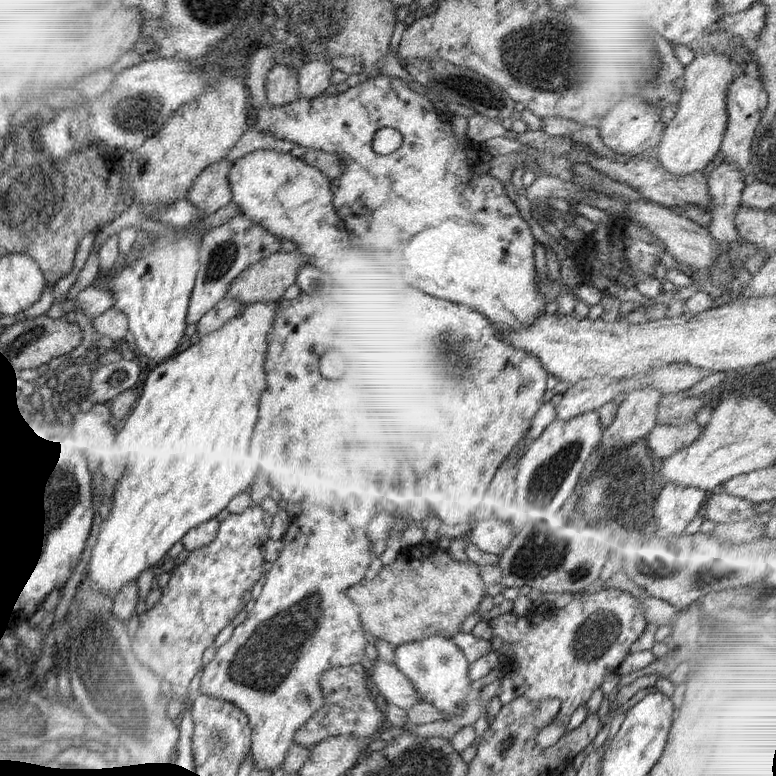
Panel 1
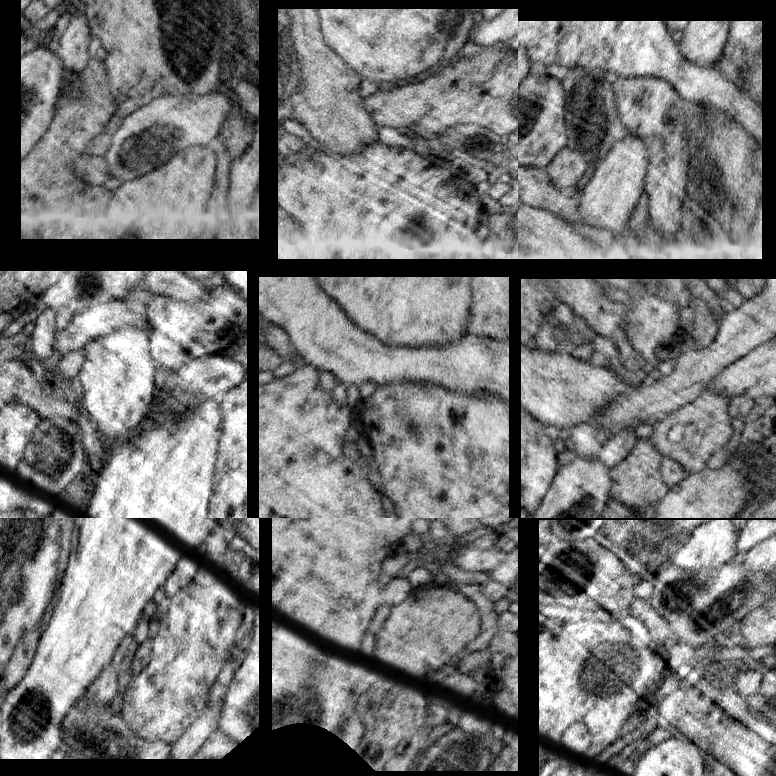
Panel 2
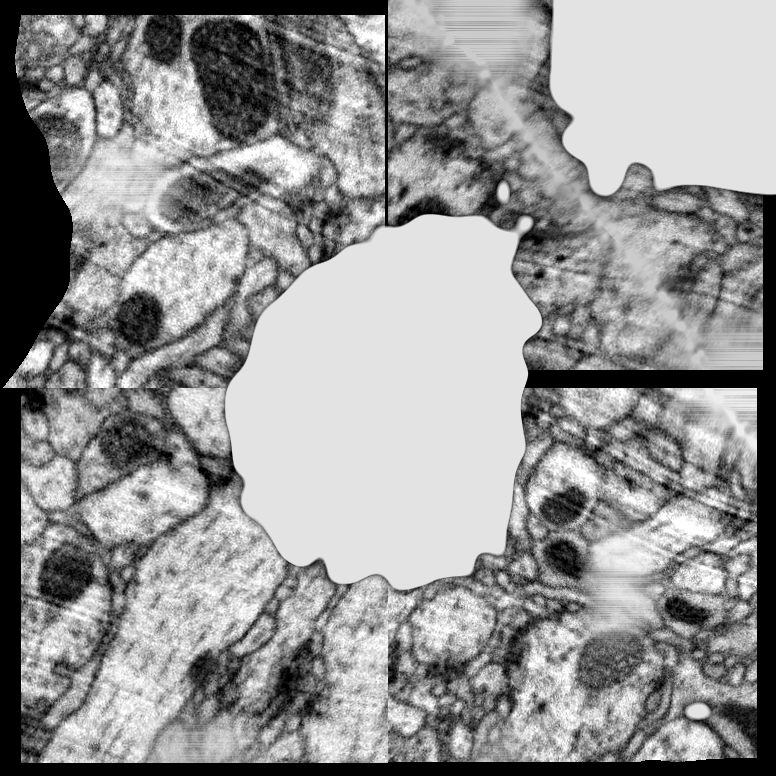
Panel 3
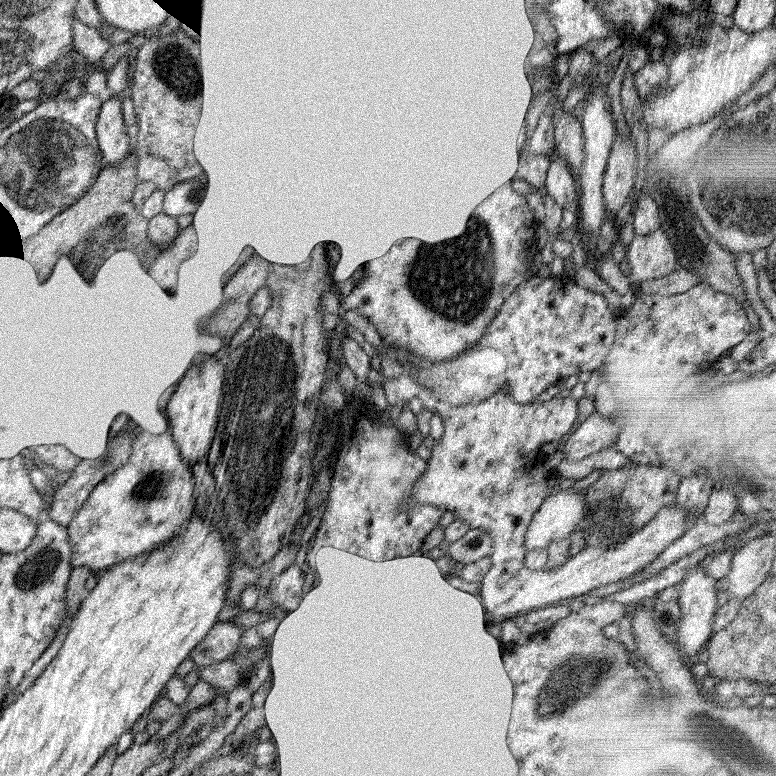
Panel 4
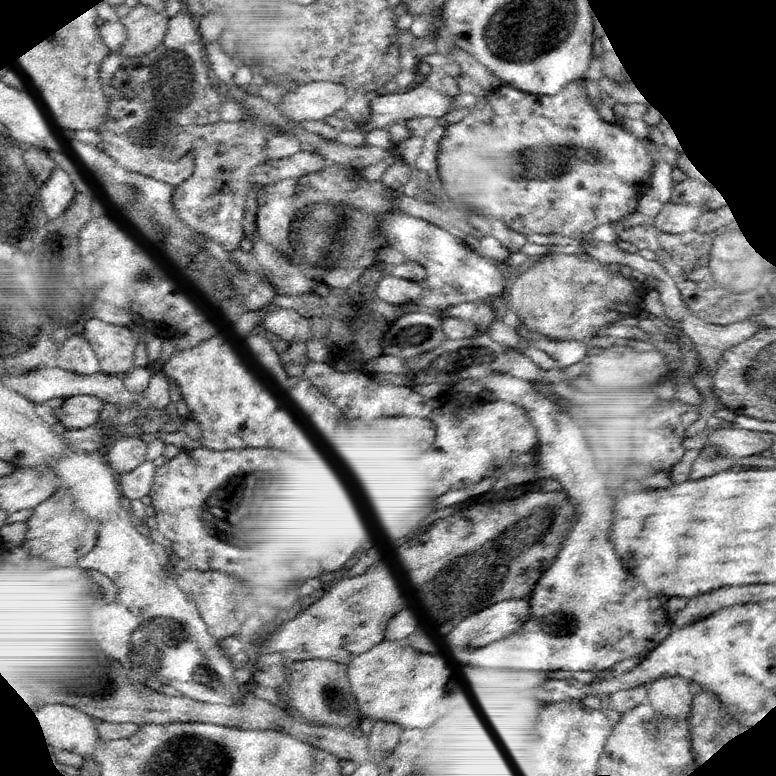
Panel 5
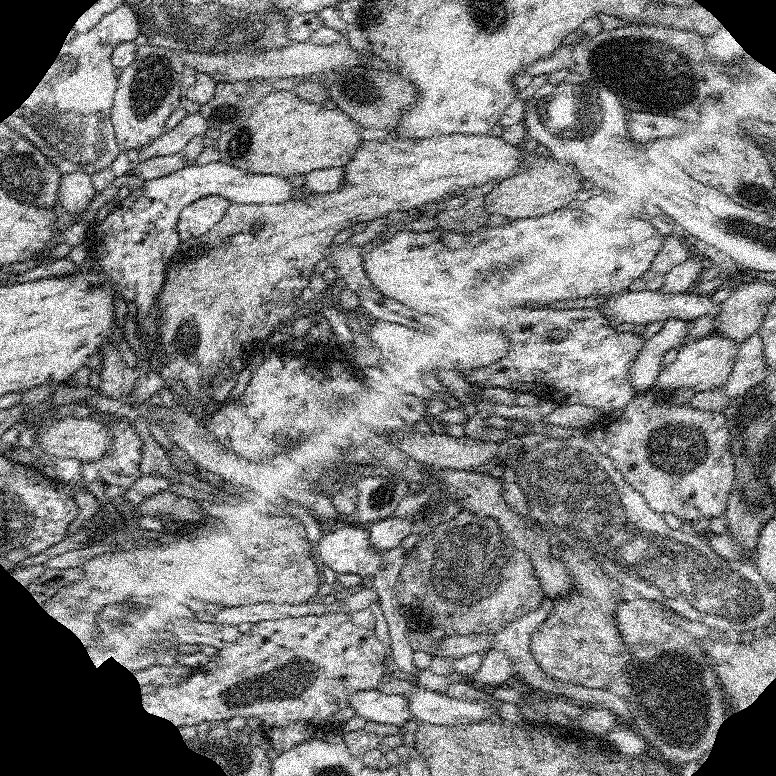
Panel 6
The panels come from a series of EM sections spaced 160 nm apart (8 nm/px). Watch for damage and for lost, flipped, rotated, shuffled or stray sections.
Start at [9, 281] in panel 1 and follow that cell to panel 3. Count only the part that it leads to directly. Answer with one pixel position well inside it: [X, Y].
[31, 360]

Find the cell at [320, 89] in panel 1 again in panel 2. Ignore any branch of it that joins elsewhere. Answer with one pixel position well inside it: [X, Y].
[244, 178]

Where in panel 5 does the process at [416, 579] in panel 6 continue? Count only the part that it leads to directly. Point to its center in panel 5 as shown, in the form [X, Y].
[322, 219]

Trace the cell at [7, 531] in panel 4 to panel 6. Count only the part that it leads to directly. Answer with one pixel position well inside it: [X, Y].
[76, 191]

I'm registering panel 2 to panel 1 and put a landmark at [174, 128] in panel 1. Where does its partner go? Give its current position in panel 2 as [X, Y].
[153, 171]

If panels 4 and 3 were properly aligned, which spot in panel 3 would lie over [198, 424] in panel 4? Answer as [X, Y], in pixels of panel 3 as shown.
[219, 440]

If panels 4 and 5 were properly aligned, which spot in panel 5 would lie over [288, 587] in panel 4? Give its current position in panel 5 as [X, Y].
[562, 464]

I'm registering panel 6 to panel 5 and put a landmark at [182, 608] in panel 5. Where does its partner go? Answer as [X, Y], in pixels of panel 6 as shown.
[570, 158]

